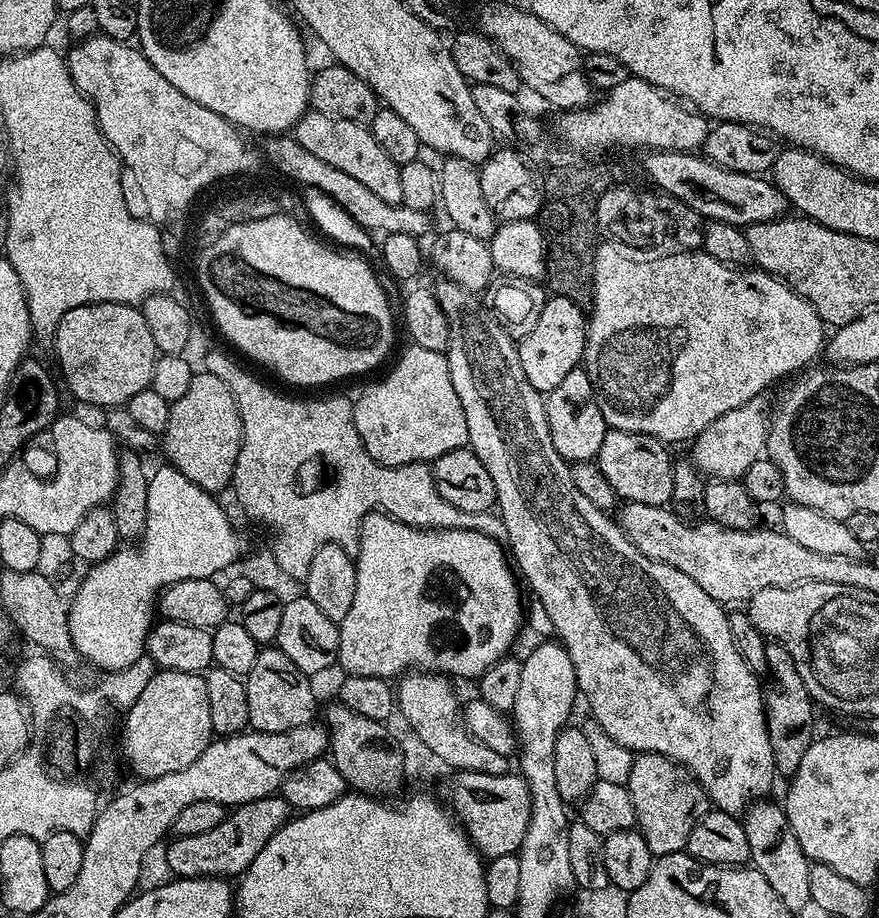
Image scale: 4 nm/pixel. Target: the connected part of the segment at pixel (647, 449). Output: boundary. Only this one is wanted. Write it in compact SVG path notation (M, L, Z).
M613 428L602 438L602 450L598 450L594 463L602 470L606 482L614 486L621 501L633 504L642 502L646 506L664 506L672 499L674 474L672 473L673 454L664 441Z

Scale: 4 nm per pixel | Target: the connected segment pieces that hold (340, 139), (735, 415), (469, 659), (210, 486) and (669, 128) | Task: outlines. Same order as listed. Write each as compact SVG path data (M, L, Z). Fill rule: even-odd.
M309 110L296 123L294 139L306 146L310 154L322 158L322 162L330 162L330 166L338 166L338 170L363 182L374 194L378 194L378 198L391 204L402 204L402 189L398 179L400 165L394 162L394 158L390 158L390 154L386 154L386 150L382 150L382 146L378 146L371 127Z
M755 396L750 402L722 414L722 418L714 418L706 430L696 435L690 444L690 459L697 471L718 480L740 480L744 477L746 470L750 470L750 466L765 455L768 447L770 404L766 401L764 396Z
M377 510L368 513L368 517L360 523L360 545L356 547L354 553L356 561L354 602L351 603L346 618L339 621L338 624L340 630L339 667L344 667L343 671L349 676L396 678L412 669L422 672L438 672L449 678L457 678L456 676L478 678L486 669L494 666L494 662L498 662L504 656L509 655L513 651L512 643L515 642L516 635L520 632L521 585L518 583L517 573L514 571L502 544L502 549L500 549L500 544L499 539L481 532L475 532L469 528L415 528L406 522L396 520L387 512Z
M203 370L197 371L190 382L190 390L182 394L182 398L171 401L170 422L162 434L162 452L166 455L167 463L176 468L190 482L202 486L202 490L213 494L220 494L232 483L234 466L238 462L238 450L244 437L244 427L240 421L240 411L236 405L234 394L230 394L230 386L222 382L222 378L214 378L214 374Z
M629 75L626 82L607 89L604 101L563 113L560 132L580 152L604 152L607 148L644 148L657 152L696 152L703 149L709 117L642 78Z

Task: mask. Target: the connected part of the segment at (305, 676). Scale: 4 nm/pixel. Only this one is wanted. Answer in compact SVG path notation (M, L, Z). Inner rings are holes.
M275 646L261 647L254 658L254 666L250 666L244 680L249 725L257 732L281 732L313 723L315 716L312 715L316 712L316 692L308 680L311 680L309 673L298 670L298 666L294 666L294 662L290 662L290 658L286 658L286 654L282 654L279 648Z

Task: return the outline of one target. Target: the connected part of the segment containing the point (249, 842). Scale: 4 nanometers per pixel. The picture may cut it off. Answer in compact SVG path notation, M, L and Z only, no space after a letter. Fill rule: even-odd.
M279 794L263 796L254 802L237 804L225 815L214 830L207 834L176 836L169 846L164 860L168 863L171 875L176 878L189 876L239 877L258 858L258 850L266 846L268 839L290 819L290 809L284 797Z

